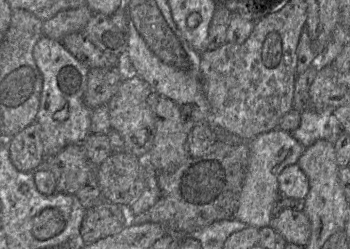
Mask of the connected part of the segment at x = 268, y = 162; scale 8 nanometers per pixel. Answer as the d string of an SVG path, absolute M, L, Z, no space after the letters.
M273 129L248 141L249 158L235 218L248 226L261 229L269 226L272 207L280 194L278 177L287 167L297 164L306 149L291 133Z

